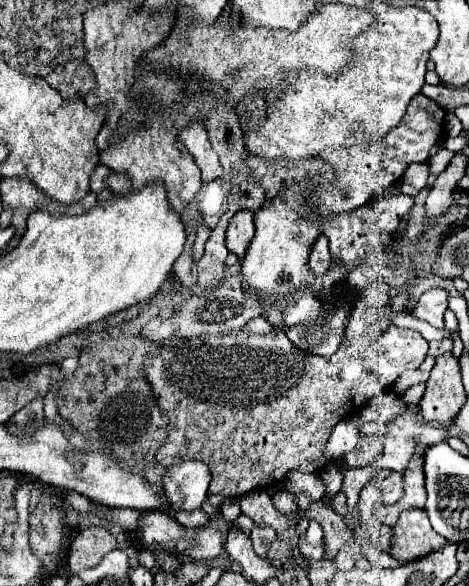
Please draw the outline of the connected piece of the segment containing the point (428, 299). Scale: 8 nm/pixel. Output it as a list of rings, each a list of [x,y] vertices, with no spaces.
[[[432,288],[420,296],[412,316],[430,322],[434,328],[444,328],[444,312],[448,310],[450,294],[444,288]]]

